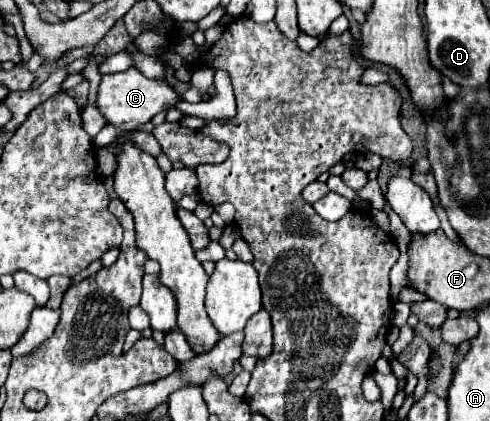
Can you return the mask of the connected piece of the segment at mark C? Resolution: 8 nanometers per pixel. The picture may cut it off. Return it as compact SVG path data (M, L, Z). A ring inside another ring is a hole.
M130 68L126 72L102 76L96 94L96 108L106 118L108 124L116 126L118 132L132 132L142 124L150 122L154 114L164 110L168 104L174 104L176 100L180 100L180 96L172 90L172 86L160 80L150 80L136 68Z

